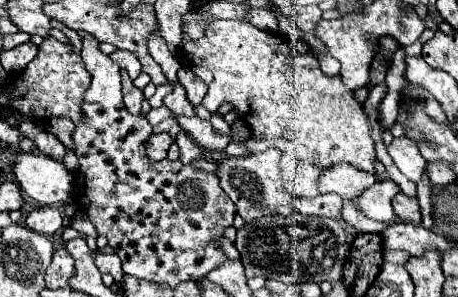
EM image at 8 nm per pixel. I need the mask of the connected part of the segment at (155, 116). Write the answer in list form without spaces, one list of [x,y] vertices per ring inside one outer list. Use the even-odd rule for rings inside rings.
[[[160,106],[160,108],[150,108],[148,114],[146,114],[146,120],[148,120],[152,126],[156,126],[162,118],[168,118],[168,116],[172,116],[172,112],[170,112],[166,106]]]

